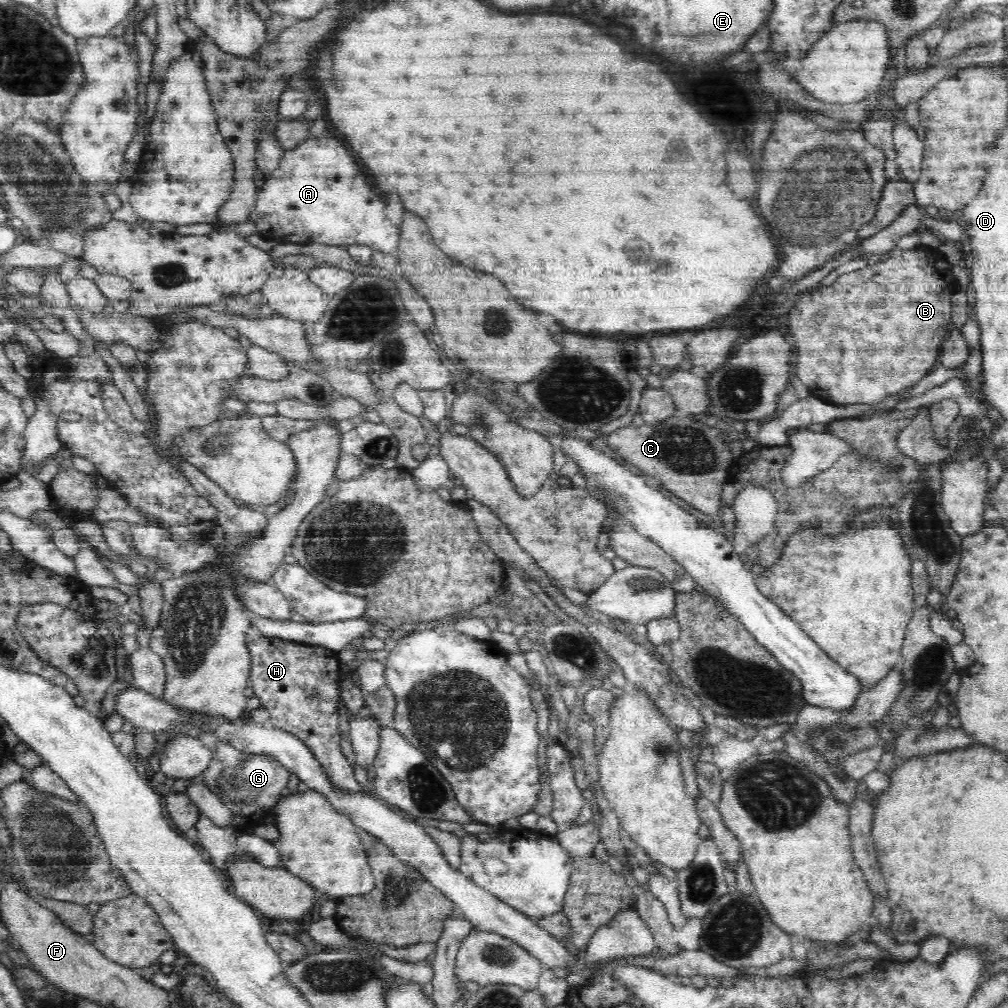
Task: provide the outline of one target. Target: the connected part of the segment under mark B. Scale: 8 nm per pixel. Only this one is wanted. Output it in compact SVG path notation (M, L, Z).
M894 247L890 250L888 258L878 264L867 265L861 270L851 271L840 275L830 286L820 286L817 291L804 294L796 302L791 311L786 315L784 329L792 338L794 343L794 378L808 387L809 394L819 401L833 403L834 405L871 404L881 402L884 398L896 394L903 388L913 387L922 380L923 376L929 374L932 366L936 364L938 355L941 354L941 346L946 340L952 327L952 295L960 290L958 281L950 271L951 265L937 251L932 249L915 247L913 249L902 249Z

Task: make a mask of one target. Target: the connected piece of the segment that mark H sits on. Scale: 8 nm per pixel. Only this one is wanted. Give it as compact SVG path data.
M269 635L247 640L246 646L251 658L250 684L271 716L269 726L295 735L312 750L321 769L337 790L360 791L360 784L354 779L354 769L344 758L340 747L338 702L342 677L338 651Z

